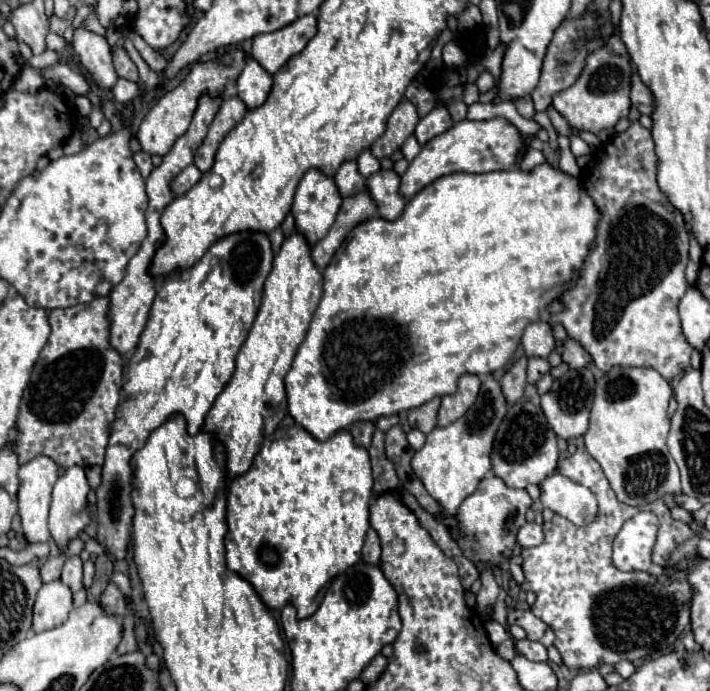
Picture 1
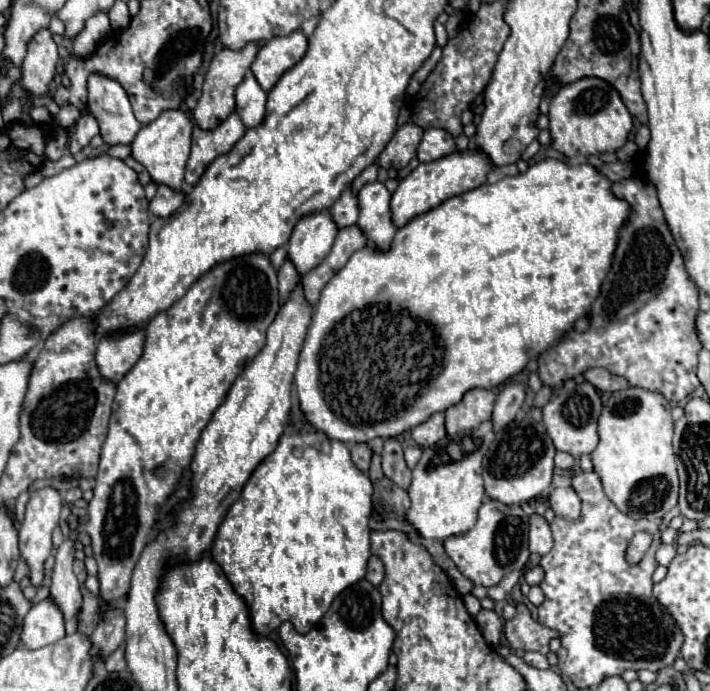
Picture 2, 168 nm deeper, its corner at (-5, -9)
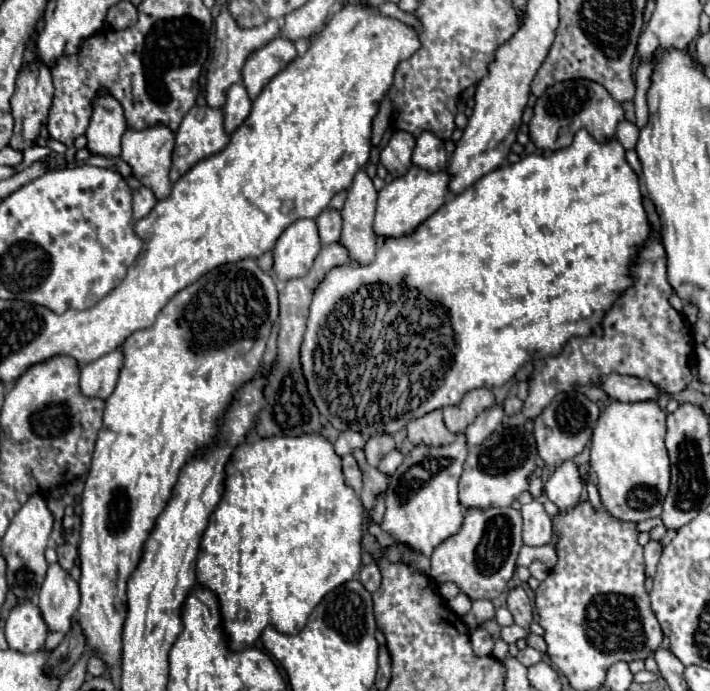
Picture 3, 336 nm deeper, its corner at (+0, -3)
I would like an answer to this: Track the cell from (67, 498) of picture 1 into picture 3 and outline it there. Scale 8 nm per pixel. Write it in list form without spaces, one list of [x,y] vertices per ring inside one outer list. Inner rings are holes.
[[[58,563],[50,565],[38,597],[38,609],[48,625],[48,631],[68,633],[78,605],[80,605],[78,583]]]

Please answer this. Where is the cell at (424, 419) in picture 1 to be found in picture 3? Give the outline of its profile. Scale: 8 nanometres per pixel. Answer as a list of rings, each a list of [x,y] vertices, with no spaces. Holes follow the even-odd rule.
[[[432,411],[420,419],[414,419],[408,423],[408,441],[414,445],[432,445],[432,447],[442,447],[450,445],[456,435],[450,433],[442,421],[442,411]]]

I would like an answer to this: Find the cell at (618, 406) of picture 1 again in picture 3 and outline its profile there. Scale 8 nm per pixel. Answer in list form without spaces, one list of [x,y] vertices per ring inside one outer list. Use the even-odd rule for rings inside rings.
[[[612,401],[600,413],[590,445],[590,465],[596,473],[602,505],[614,519],[644,521],[658,517],[670,485],[671,462],[664,447],[666,413],[656,401]]]

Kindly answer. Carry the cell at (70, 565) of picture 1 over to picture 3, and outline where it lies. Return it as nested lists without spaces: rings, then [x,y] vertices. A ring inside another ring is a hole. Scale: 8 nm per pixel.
[[[64,543],[64,545],[58,545],[56,547],[56,553],[58,553],[58,563],[62,569],[70,569],[74,565],[74,559],[78,557],[78,549],[70,543]]]

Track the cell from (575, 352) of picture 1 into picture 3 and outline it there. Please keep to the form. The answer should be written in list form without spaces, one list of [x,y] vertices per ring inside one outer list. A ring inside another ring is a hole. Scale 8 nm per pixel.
[[[606,375],[602,379],[602,389],[616,401],[638,403],[638,401],[656,401],[662,395],[662,389],[646,379],[628,377],[628,375]]]

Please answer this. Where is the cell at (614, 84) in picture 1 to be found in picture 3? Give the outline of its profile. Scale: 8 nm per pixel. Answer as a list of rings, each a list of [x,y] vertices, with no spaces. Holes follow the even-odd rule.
[[[562,81],[552,85],[534,105],[534,117],[530,119],[530,139],[538,149],[558,151],[572,143],[574,133],[586,129],[596,141],[604,141],[616,133],[616,125],[624,119],[622,105],[610,97],[610,93],[594,81]]]

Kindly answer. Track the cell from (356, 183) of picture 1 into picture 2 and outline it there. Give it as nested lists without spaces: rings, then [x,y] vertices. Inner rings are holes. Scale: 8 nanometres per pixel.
[[[347,187],[339,201],[329,209],[333,221],[337,223],[337,227],[345,227],[345,225],[355,225],[357,217],[359,217],[359,203],[357,203],[357,195],[351,191],[351,187]]]

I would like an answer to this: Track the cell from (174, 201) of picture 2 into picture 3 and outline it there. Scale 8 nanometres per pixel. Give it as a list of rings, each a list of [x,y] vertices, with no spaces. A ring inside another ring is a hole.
[[[146,187],[132,191],[132,217],[134,219],[142,219],[144,215],[148,215],[148,211],[152,211],[154,205],[156,205],[156,199],[152,191],[148,191]]]

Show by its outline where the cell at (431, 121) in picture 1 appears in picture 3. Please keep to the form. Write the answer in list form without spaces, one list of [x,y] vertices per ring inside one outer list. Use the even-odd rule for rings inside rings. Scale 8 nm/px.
[[[426,131],[424,135],[420,135],[416,139],[416,147],[414,147],[414,155],[412,155],[412,165],[424,169],[424,171],[444,171],[448,163],[448,155],[444,149],[444,143],[432,135],[430,131]]]

